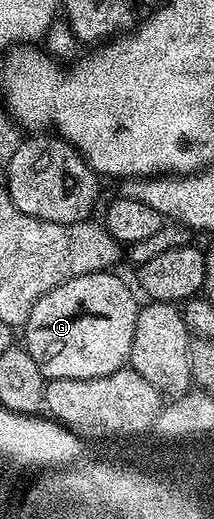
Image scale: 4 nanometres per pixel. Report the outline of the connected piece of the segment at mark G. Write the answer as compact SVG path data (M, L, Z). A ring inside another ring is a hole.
M114 271L94 272L58 284L29 314L25 347L47 380L92 380L113 375L130 361L133 330L141 307L131 288Z

